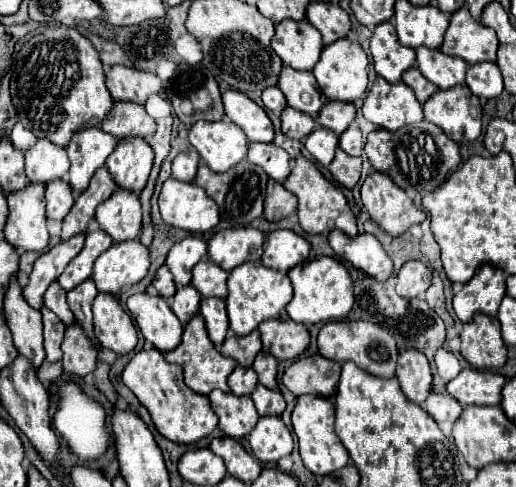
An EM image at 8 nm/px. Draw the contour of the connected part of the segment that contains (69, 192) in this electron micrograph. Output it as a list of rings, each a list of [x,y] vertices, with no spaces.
[[[51,180],[45,192],[47,218],[63,220],[73,206],[73,188],[65,180]]]

